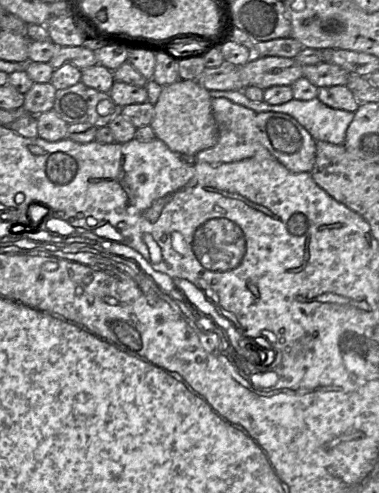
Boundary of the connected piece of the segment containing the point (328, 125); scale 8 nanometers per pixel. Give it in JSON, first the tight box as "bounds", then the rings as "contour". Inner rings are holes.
{"bounds":[209,90,354,144],"contour":[[[218,90],[209,91],[212,98],[224,97],[230,101],[252,109],[257,112],[281,112],[292,116],[297,120],[316,141],[325,141],[331,144],[343,144],[348,126],[354,118],[354,113],[341,109],[331,108],[322,103],[318,97],[312,100],[297,100],[295,98],[282,104],[268,104],[264,101],[253,101],[248,99],[243,90]]]}

